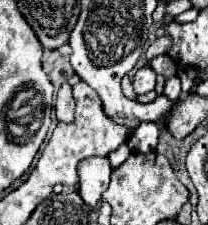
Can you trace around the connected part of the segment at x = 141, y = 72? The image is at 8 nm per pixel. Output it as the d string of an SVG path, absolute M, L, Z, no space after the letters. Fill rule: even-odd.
M145 64L143 68L139 68L137 74L135 74L135 78L133 78L135 92L137 94L145 94L145 92L153 90L155 88L155 78L157 78L157 74L155 74L155 70L149 64Z

